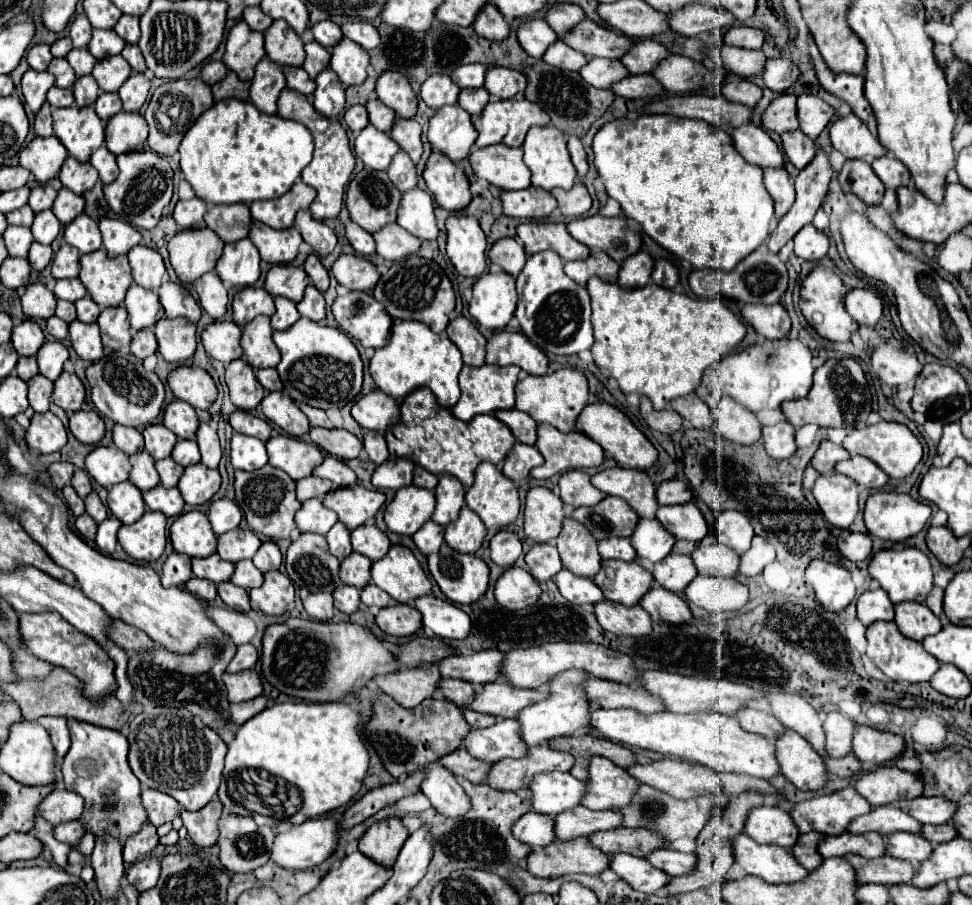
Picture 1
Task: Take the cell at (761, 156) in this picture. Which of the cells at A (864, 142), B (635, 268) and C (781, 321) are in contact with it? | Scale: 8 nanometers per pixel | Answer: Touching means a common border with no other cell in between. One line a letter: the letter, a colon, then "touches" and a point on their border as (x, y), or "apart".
A: apart
B: apart
C: apart

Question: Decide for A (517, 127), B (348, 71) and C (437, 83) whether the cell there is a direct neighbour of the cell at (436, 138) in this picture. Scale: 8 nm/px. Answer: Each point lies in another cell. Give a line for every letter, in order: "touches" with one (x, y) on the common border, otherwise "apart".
A: touches (475, 129)
B: apart
C: touches (446, 105)

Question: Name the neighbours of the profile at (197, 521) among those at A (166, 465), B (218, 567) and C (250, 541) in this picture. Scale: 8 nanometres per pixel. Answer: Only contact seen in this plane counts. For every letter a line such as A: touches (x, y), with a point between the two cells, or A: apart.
A: apart
B: touches (204, 557)
C: touches (216, 544)

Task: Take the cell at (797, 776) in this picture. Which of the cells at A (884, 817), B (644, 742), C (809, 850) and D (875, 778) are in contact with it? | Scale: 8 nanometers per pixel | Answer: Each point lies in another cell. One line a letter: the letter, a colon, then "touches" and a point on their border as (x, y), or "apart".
A: apart
B: touches (775, 756)
C: apart
D: apart

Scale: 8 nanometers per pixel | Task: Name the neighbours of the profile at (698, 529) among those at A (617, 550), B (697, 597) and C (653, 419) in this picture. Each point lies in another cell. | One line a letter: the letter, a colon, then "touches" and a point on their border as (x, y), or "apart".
A: apart
B: apart
C: apart

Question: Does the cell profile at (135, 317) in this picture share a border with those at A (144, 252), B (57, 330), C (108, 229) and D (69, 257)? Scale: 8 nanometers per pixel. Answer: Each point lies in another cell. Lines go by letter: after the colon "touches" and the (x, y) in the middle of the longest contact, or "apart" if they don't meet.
A: touches (144, 287)
B: apart
C: apart
D: apart

